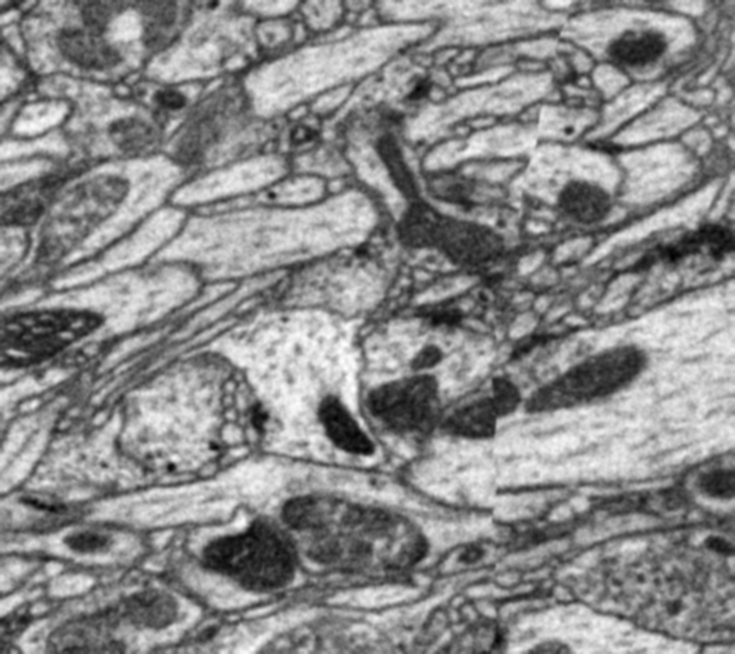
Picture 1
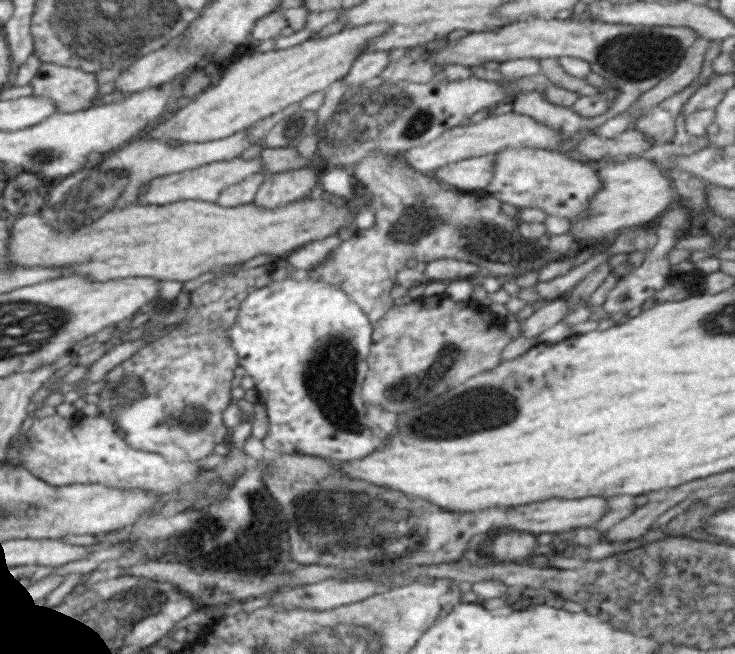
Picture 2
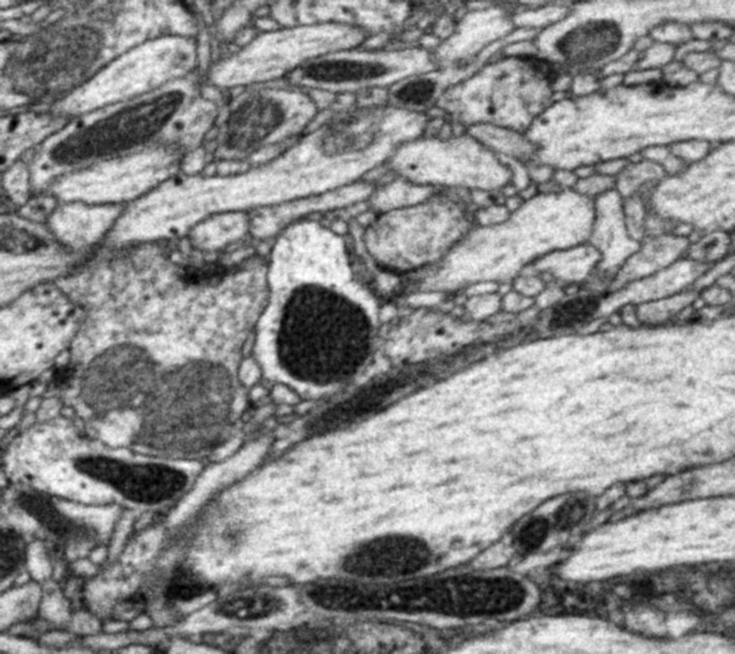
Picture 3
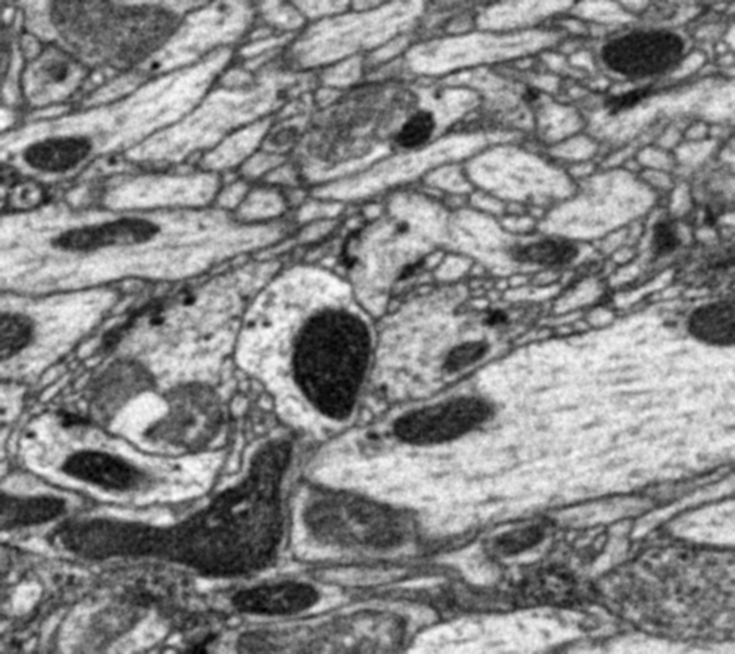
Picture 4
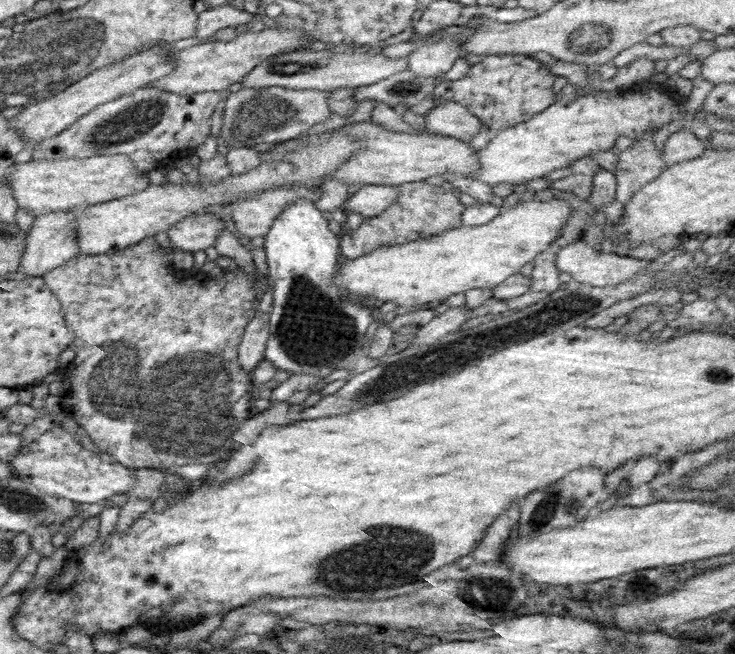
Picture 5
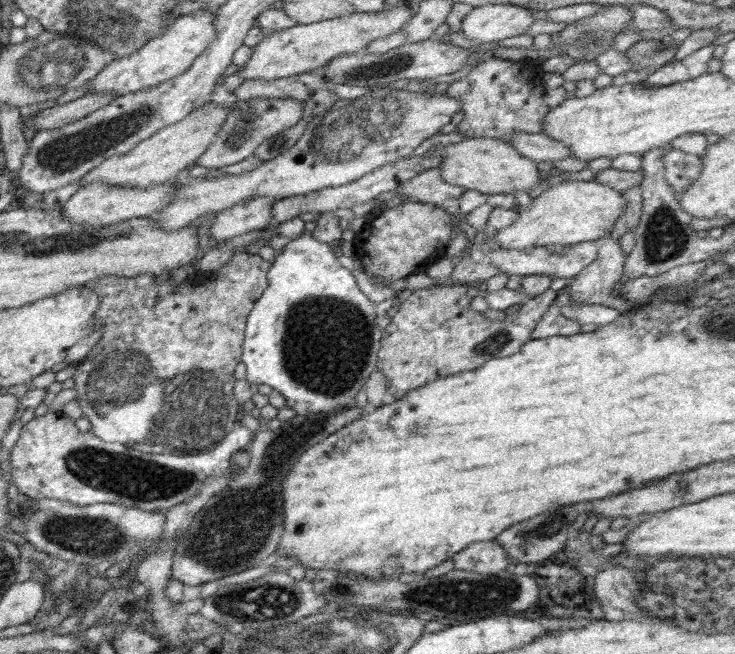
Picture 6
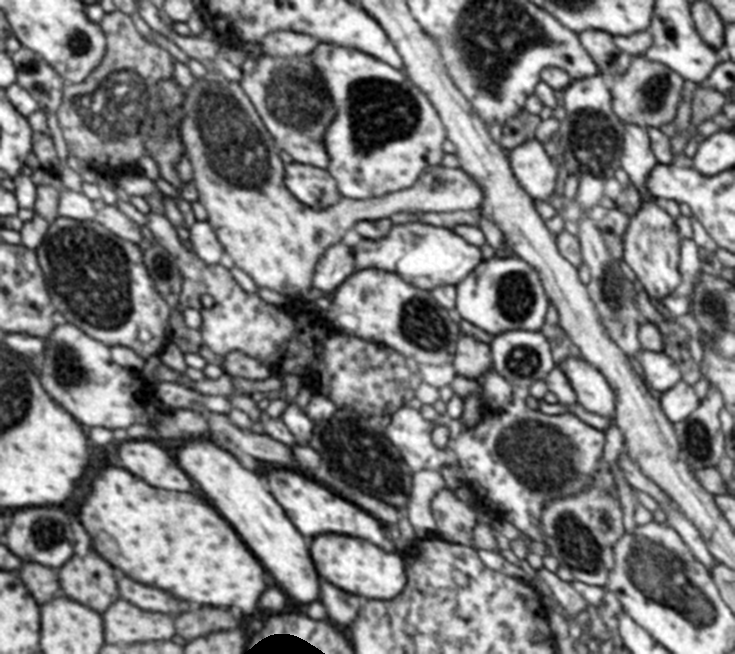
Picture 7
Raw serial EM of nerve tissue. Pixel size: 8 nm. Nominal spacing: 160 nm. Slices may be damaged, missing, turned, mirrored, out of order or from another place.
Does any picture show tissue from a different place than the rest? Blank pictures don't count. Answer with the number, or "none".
7

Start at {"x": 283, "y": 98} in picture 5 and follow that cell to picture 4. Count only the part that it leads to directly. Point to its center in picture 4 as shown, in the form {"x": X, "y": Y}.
{"x": 242, "y": 143}

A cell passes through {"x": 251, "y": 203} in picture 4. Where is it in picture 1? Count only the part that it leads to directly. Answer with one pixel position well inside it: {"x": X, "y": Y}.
{"x": 297, "y": 190}

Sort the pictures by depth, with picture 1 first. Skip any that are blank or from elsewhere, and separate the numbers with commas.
1, 2, 4, 6, 3, 5

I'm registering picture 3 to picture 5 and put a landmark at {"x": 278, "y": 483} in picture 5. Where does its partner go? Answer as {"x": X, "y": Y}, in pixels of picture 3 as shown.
{"x": 272, "y": 479}

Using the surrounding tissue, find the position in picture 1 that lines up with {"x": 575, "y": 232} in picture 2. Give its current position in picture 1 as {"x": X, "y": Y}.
{"x": 576, "y": 222}

